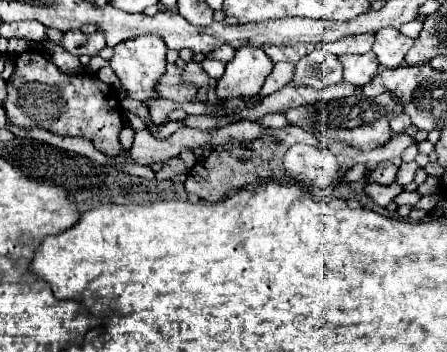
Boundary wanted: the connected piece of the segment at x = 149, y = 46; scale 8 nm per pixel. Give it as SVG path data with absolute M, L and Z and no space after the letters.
M156 34L136 36L136 38L124 40L114 46L114 56L110 58L110 66L116 72L116 76L120 78L122 86L130 94L130 98L144 102L146 98L154 96L154 84L156 84L160 72L164 72L164 68L166 68L166 50L168 48L166 48L164 40L160 40L160 36L156 36Z

